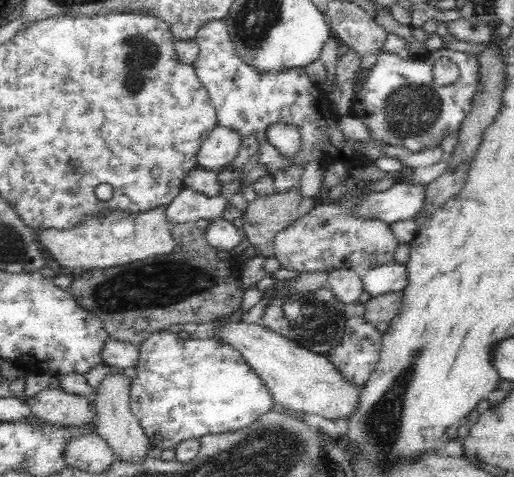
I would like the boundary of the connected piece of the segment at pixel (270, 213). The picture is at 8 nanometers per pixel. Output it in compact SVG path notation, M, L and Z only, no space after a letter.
M299 186L286 192L275 192L272 195L258 195L249 202L241 216L242 232L249 242L265 258L273 257L274 238L285 227L291 226L302 216L309 214L310 210L318 204L319 196L304 198L299 195Z

